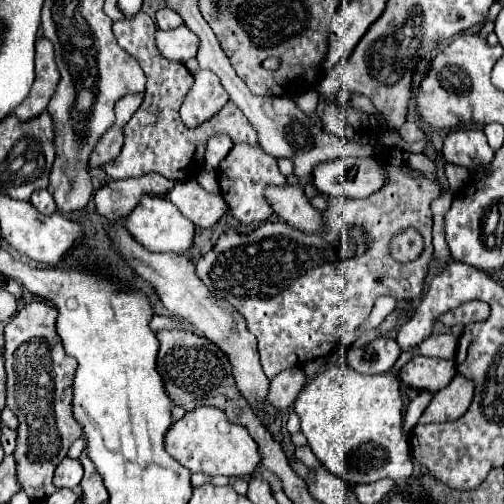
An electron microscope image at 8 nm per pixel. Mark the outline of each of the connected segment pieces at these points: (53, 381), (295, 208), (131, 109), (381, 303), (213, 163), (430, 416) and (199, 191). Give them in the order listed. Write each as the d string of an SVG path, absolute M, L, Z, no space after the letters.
M33 301L19 309L15 317L5 327L5 371L7 371L7 407L17 415L19 429L17 429L17 477L23 485L25 493L31 501L45 501L57 489L53 485L53 471L55 467L67 457L67 451L75 439L81 437L81 425L77 425L73 417L73 377L77 369L77 361L69 357L61 345L61 337L55 331L57 323L57 309L45 301Z
M297 183L267 185L265 199L269 201L271 209L291 227L303 233L315 233L321 229L321 213L311 207L309 199Z
M144 93L127 94L121 98L114 107L115 123L114 126L123 127L136 112L144 98Z
M379 297L379 299L375 301L375 307L373 307L373 311L371 311L367 323L363 325L361 333L363 333L363 331L369 331L369 329L373 329L373 327L377 327L377 325L379 325L389 313L393 313L395 309L397 309L397 299L393 299L393 297Z
M213 135L207 143L205 149L205 169L215 171L219 167L219 163L225 159L225 155L231 151L233 141L227 135Z
M455 375L447 387L433 393L431 403L423 411L419 423L455 421L463 417L465 411L469 409L471 397L473 397L473 383L461 375Z
M195 179L175 183L169 199L197 227L213 227L227 211L225 199L219 193L207 193Z

